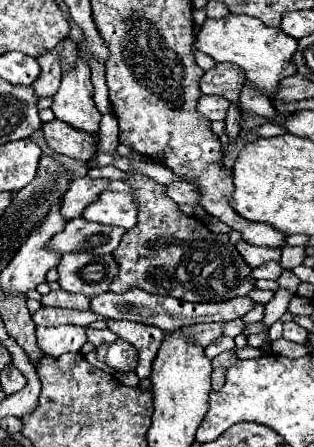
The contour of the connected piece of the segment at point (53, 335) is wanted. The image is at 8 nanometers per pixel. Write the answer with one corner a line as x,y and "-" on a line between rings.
76,325
38,327
36,339
38,339
40,351
50,357
60,357
64,353
78,353
80,347
88,341
86,329
76,327

